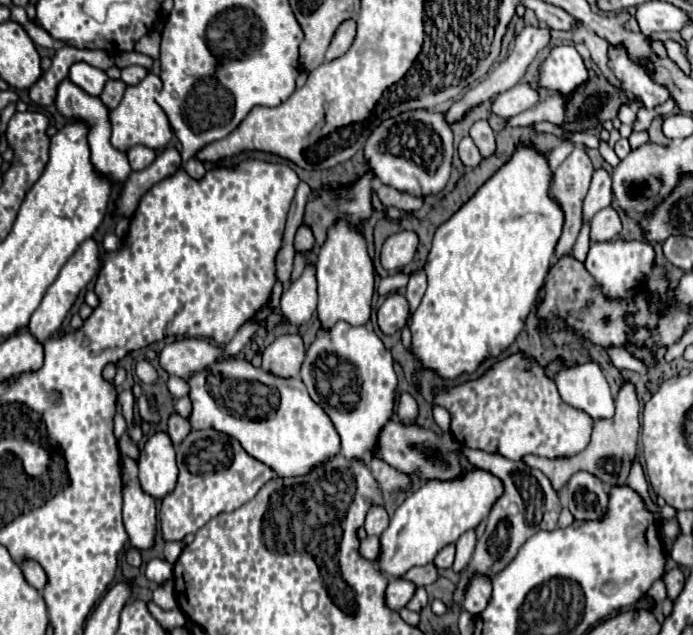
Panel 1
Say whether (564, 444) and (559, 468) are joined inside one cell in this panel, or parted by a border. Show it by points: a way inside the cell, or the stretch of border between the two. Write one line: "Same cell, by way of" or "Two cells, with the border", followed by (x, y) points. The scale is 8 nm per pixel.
Two cells, with the border (523, 460), (528, 455), (537, 455), (538, 457), (553, 460), (572, 458), (574, 455), (579, 455), (590, 442), (594, 422)

